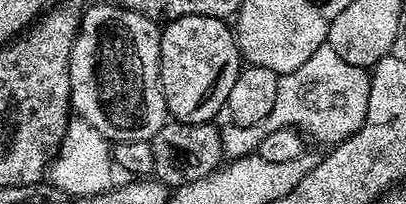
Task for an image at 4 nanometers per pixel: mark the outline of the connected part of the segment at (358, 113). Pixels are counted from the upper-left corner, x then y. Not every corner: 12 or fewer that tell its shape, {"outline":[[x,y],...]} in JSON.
{"outline":[[324,45],[263,127],[336,145],[363,126],[371,71]]}

